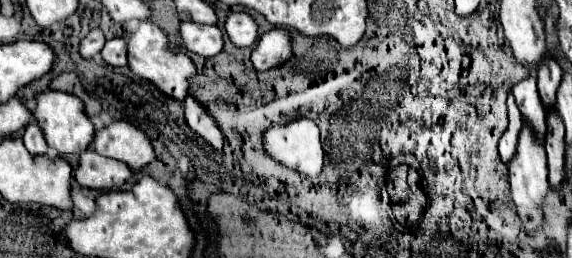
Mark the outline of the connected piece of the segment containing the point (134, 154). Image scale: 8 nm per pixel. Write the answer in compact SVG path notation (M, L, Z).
M116 121L96 131L92 145L96 153L128 163L130 169L134 169L134 173L156 159L156 153L148 135L136 125L132 125L130 121Z

